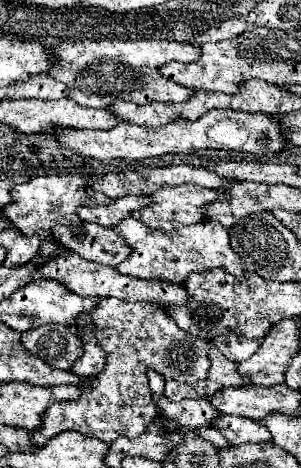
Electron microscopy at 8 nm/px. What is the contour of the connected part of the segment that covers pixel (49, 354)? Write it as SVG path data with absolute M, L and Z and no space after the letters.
M60 323L40 325L22 333L22 343L32 355L56 369L70 369L84 353L82 339L68 325Z

